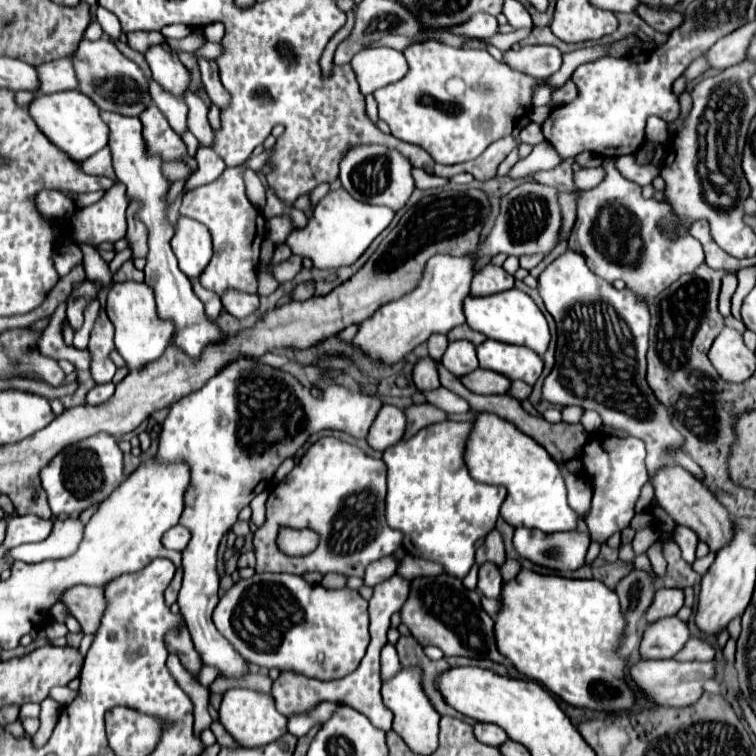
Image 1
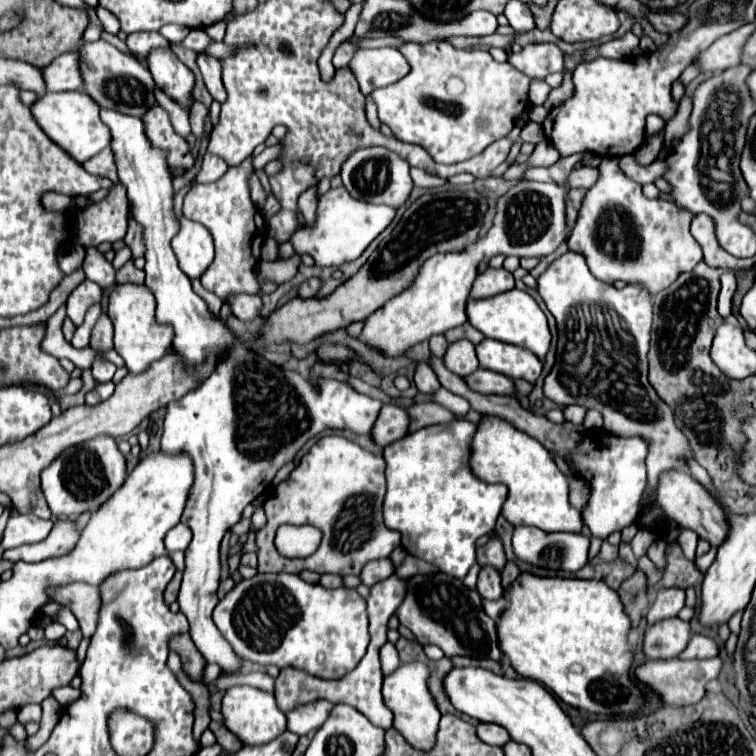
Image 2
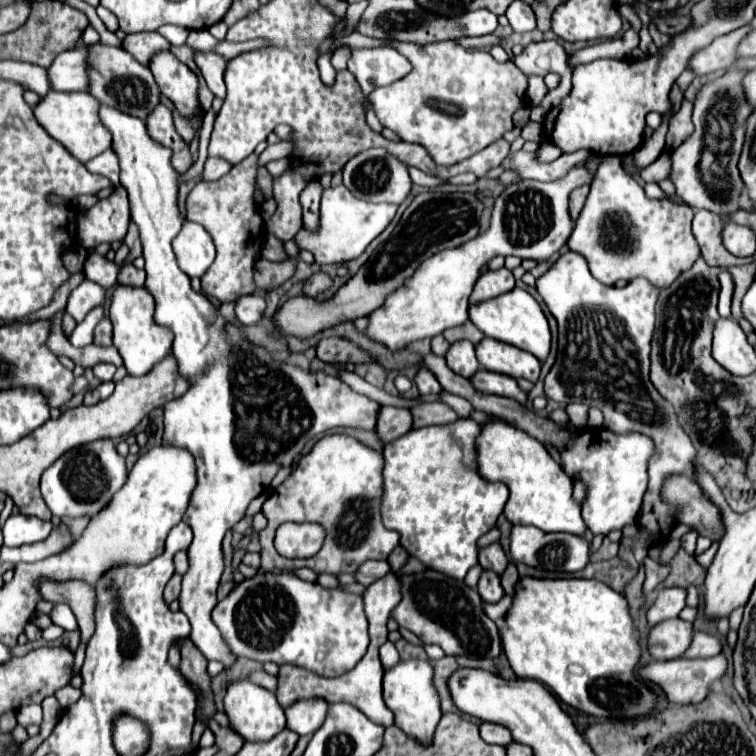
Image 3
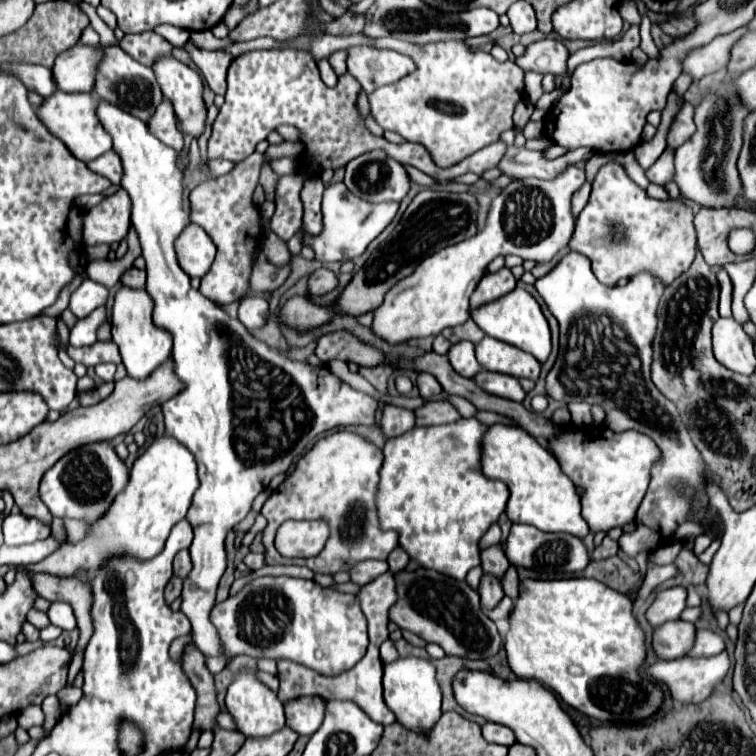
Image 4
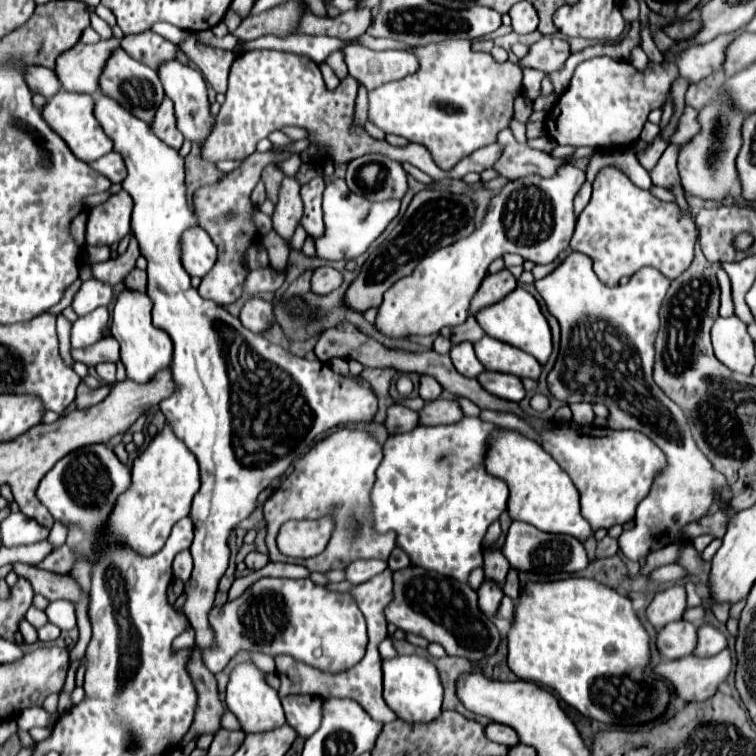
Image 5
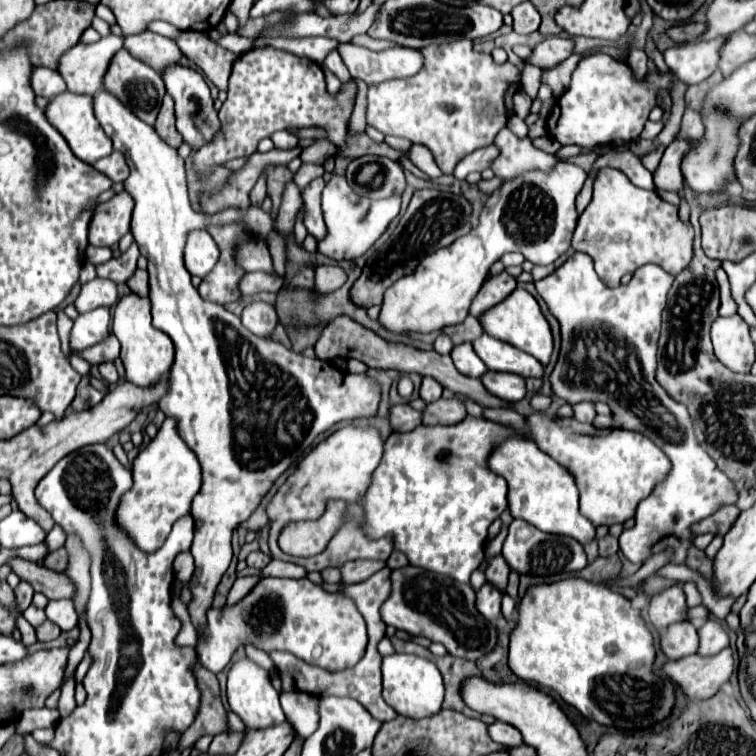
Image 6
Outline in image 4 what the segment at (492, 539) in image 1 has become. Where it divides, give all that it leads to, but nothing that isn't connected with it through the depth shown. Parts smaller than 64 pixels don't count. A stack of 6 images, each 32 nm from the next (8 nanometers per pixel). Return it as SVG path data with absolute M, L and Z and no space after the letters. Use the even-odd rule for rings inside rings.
M500 544L482 550L482 568L484 568L484 572L488 572L488 574L496 576L498 580L502 580L508 566L510 566L508 558L504 556L504 550L502 550Z

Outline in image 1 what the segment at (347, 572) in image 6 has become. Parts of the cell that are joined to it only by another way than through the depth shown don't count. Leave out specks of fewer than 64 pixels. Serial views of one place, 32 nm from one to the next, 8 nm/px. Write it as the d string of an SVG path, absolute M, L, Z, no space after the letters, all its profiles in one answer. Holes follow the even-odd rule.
M392 556L376 560L376 562L372 562L372 564L366 566L364 584L366 586L376 586L376 584L388 580L392 574L396 574L396 568L398 568L398 562Z

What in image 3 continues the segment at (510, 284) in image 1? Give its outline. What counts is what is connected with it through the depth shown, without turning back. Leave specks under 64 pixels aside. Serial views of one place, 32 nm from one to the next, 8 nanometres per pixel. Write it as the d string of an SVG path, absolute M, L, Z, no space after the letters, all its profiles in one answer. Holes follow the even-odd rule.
M500 268L496 272L488 270L476 282L476 288L470 296L470 304L480 304L486 300L492 300L504 292L510 292L512 288L514 288L514 276L508 268Z

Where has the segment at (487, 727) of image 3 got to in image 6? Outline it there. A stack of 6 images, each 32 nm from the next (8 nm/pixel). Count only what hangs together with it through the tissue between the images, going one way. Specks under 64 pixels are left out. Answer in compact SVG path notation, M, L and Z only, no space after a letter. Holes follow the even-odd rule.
M494 722L488 726L488 734L490 738L496 742L496 744L502 744L506 746L508 750L524 744L522 742L522 734L512 726L512 724L506 724L506 722Z

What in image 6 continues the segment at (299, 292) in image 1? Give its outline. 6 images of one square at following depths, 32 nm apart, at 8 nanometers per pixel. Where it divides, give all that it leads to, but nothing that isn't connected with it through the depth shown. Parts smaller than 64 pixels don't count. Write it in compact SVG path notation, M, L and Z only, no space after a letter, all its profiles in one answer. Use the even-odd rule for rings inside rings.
M326 264L326 266L318 266L316 268L316 292L334 292L338 290L344 282L346 282L346 270L338 264Z

